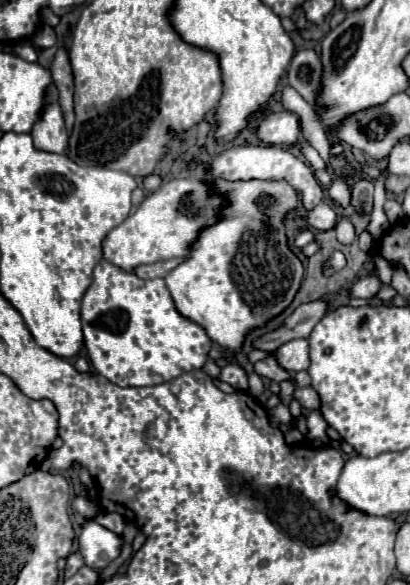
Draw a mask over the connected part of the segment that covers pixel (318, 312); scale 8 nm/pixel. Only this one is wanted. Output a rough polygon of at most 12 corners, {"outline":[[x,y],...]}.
{"outline":[[323,299],[299,305],[275,331],[253,343],[273,353],[287,341],[309,339],[325,317]]}

